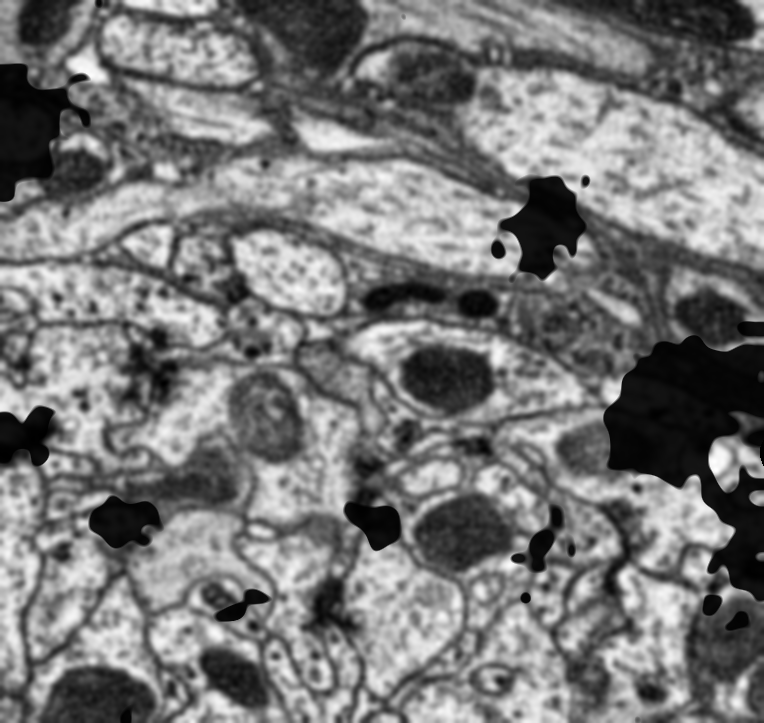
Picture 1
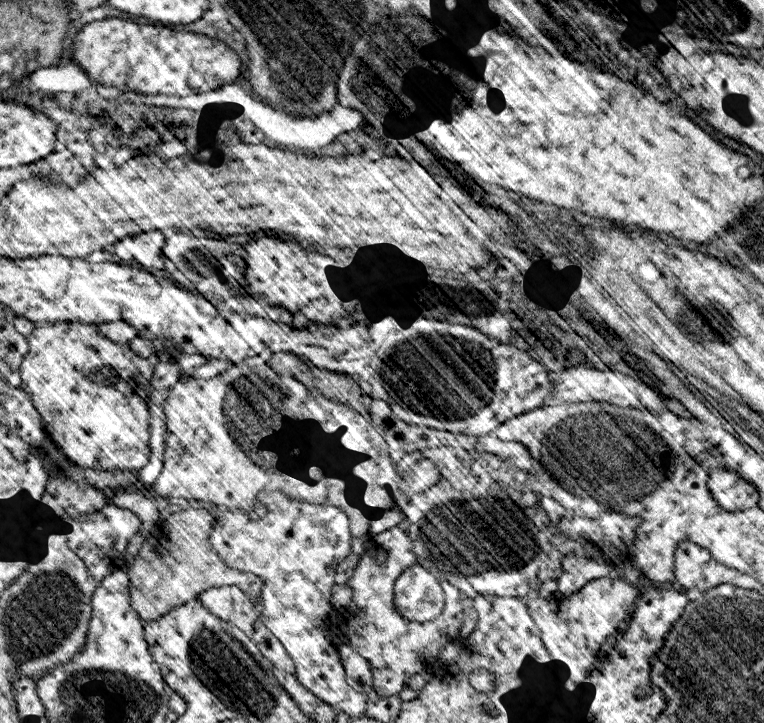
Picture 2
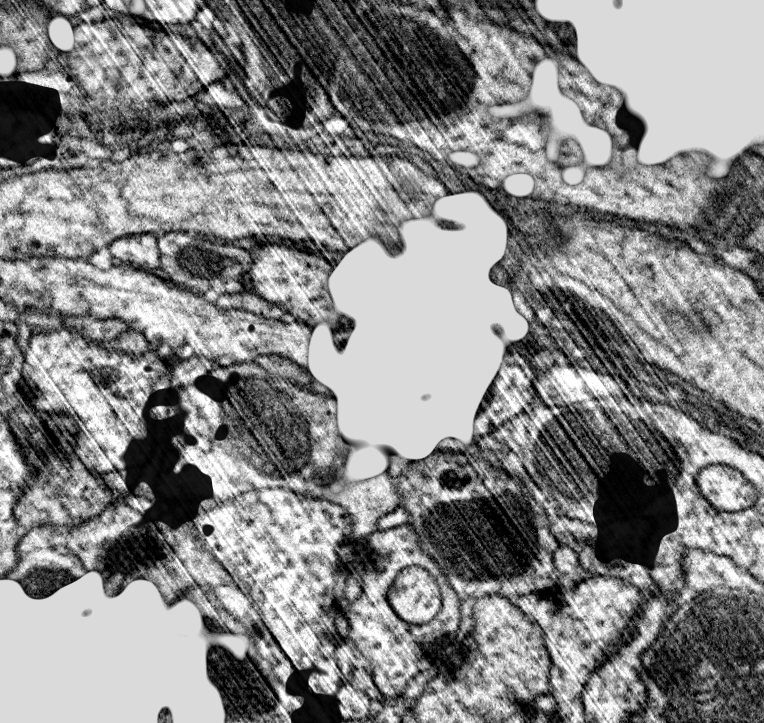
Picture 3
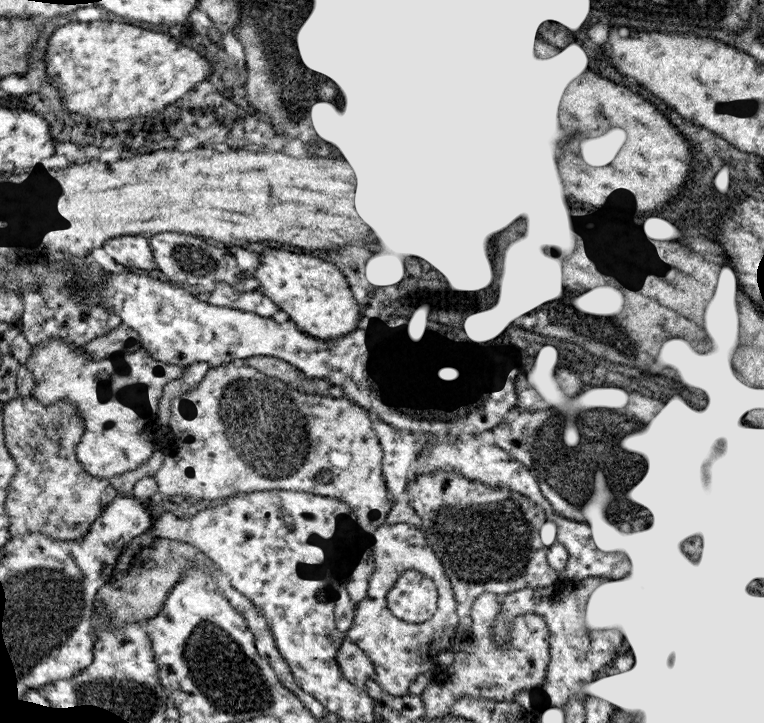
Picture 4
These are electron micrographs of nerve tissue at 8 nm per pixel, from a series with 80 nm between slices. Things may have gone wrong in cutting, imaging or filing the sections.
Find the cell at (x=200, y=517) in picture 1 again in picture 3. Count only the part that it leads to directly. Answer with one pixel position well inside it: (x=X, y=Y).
(x=173, y=561)

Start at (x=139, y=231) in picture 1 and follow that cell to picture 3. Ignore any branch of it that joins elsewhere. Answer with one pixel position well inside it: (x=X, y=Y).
(x=139, y=251)

